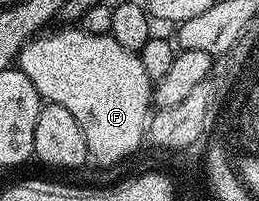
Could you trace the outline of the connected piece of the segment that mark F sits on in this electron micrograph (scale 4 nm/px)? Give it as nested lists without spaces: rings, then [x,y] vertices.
[[[78,28],[55,30],[52,34],[40,32],[30,38],[21,49],[17,59],[17,69],[25,72],[33,80],[40,99],[44,103],[61,104],[61,108],[71,113],[73,120],[81,124],[85,132],[85,144],[88,155],[103,166],[111,166],[122,158],[127,158],[142,142],[145,142],[145,131],[149,126],[149,115],[153,110],[153,83],[145,76],[138,53],[126,50],[110,34],[94,34]]]

